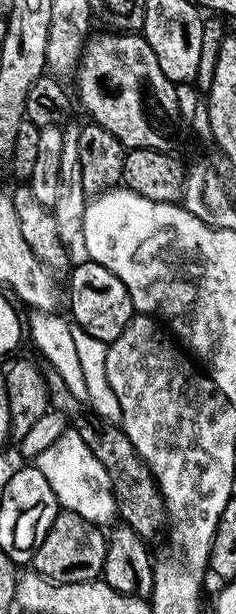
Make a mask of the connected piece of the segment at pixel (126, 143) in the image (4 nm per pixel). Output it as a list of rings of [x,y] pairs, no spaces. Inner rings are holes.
[[[98,32],[87,40],[76,70],[78,97],[90,112],[89,120],[107,129],[127,150],[173,150],[180,123],[176,85],[160,71],[156,51],[138,33]]]

